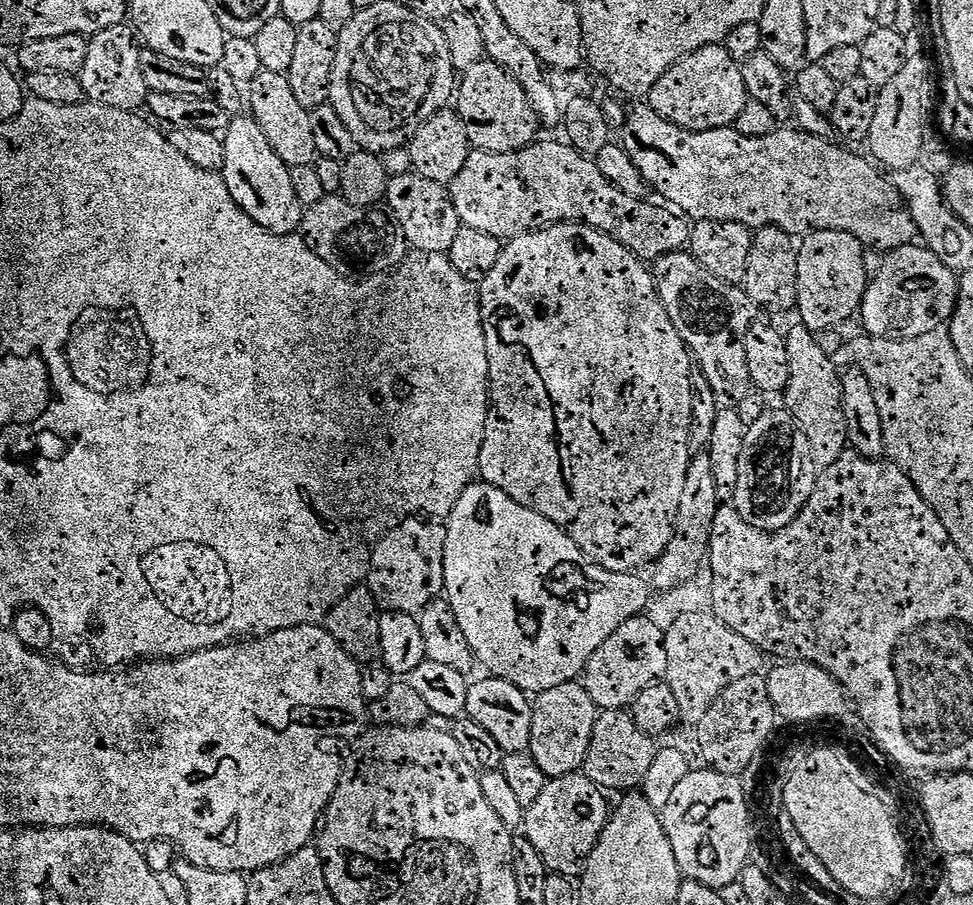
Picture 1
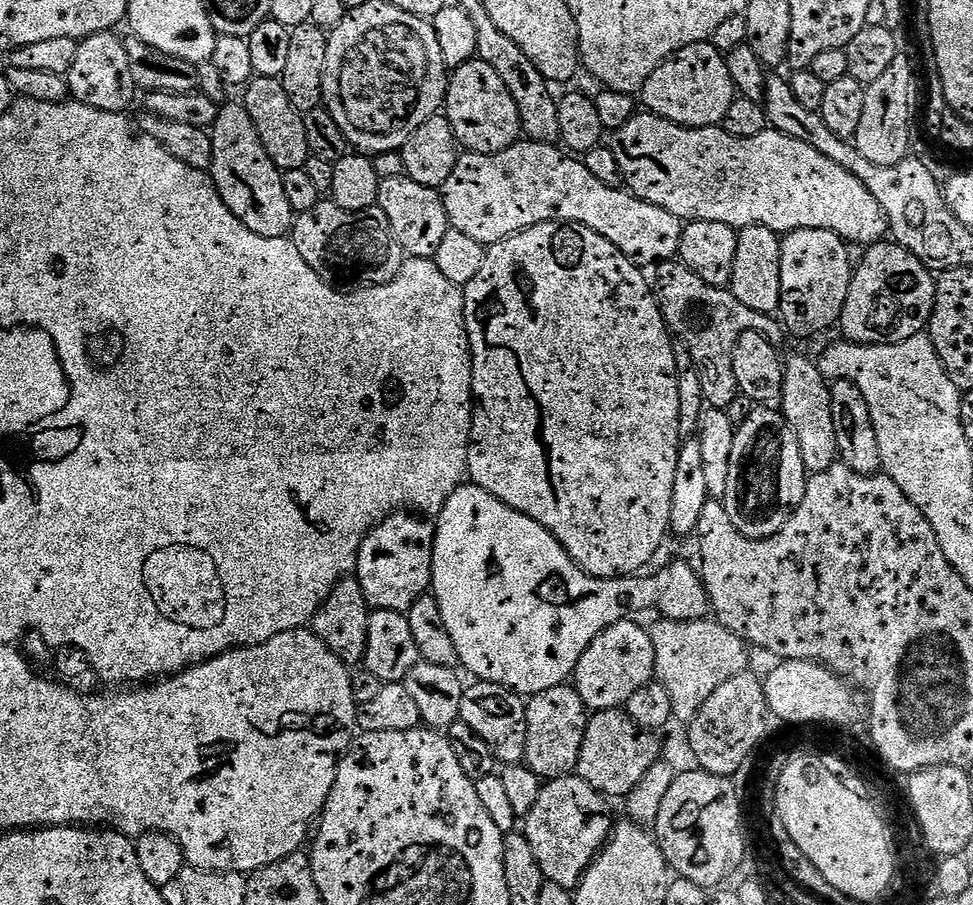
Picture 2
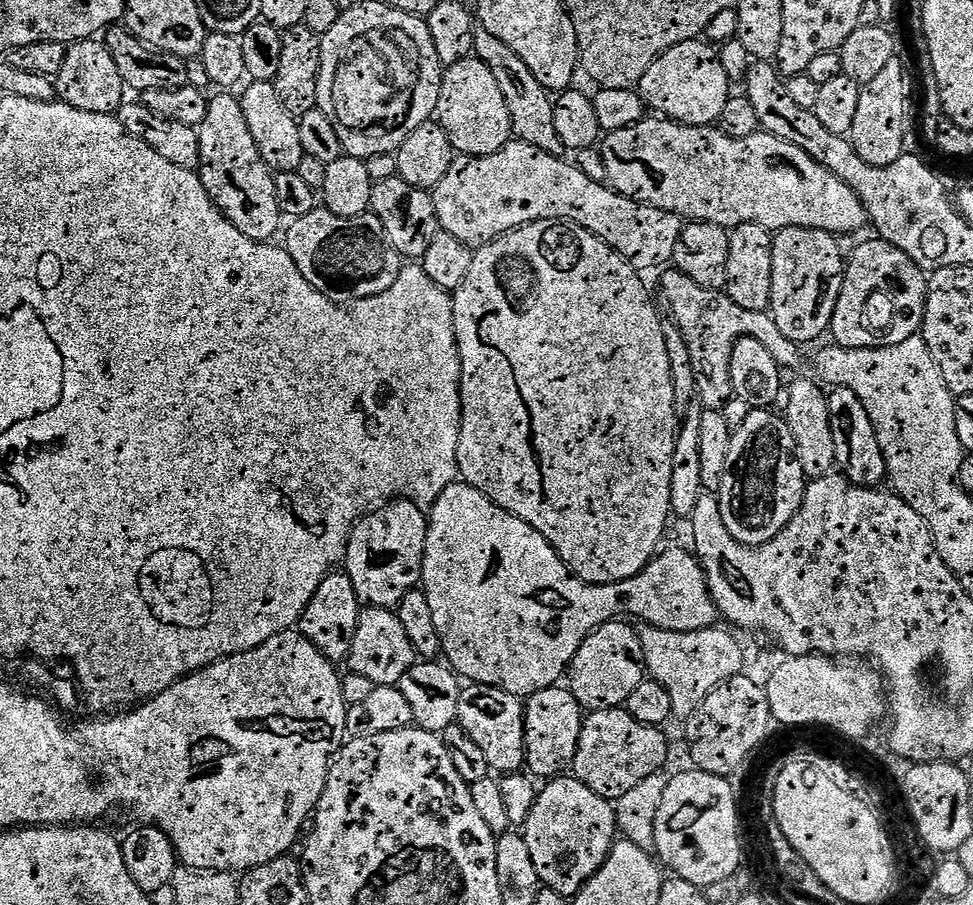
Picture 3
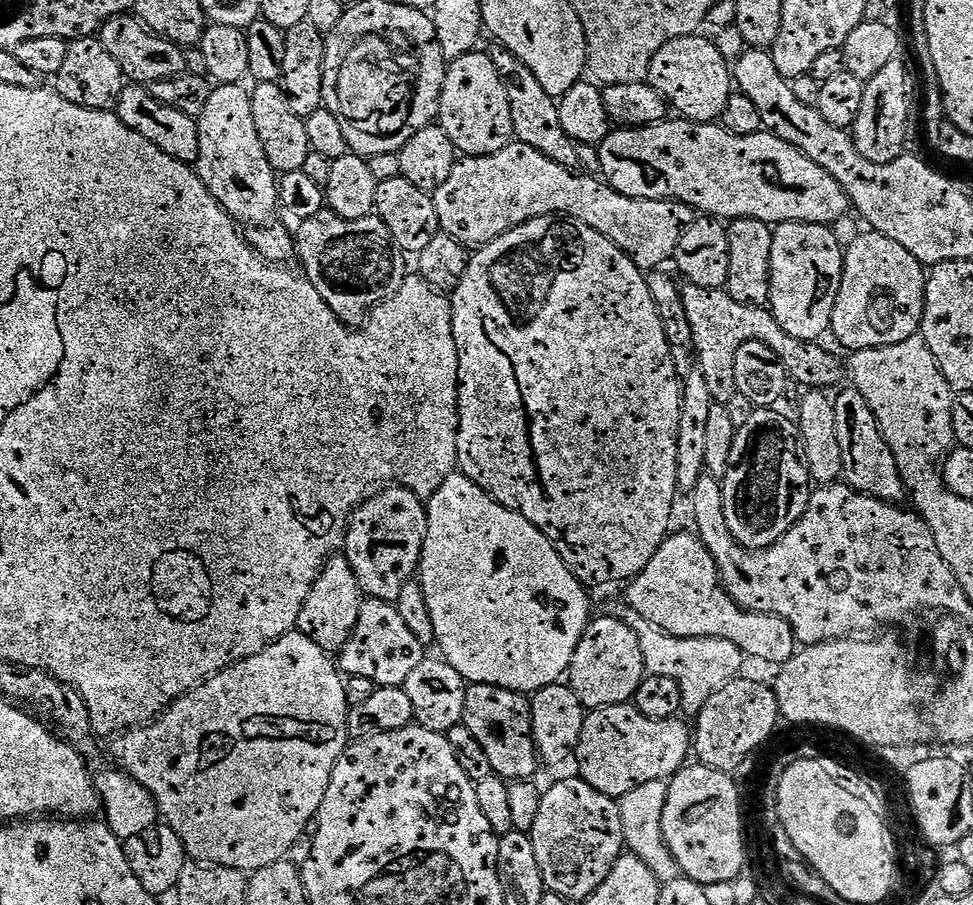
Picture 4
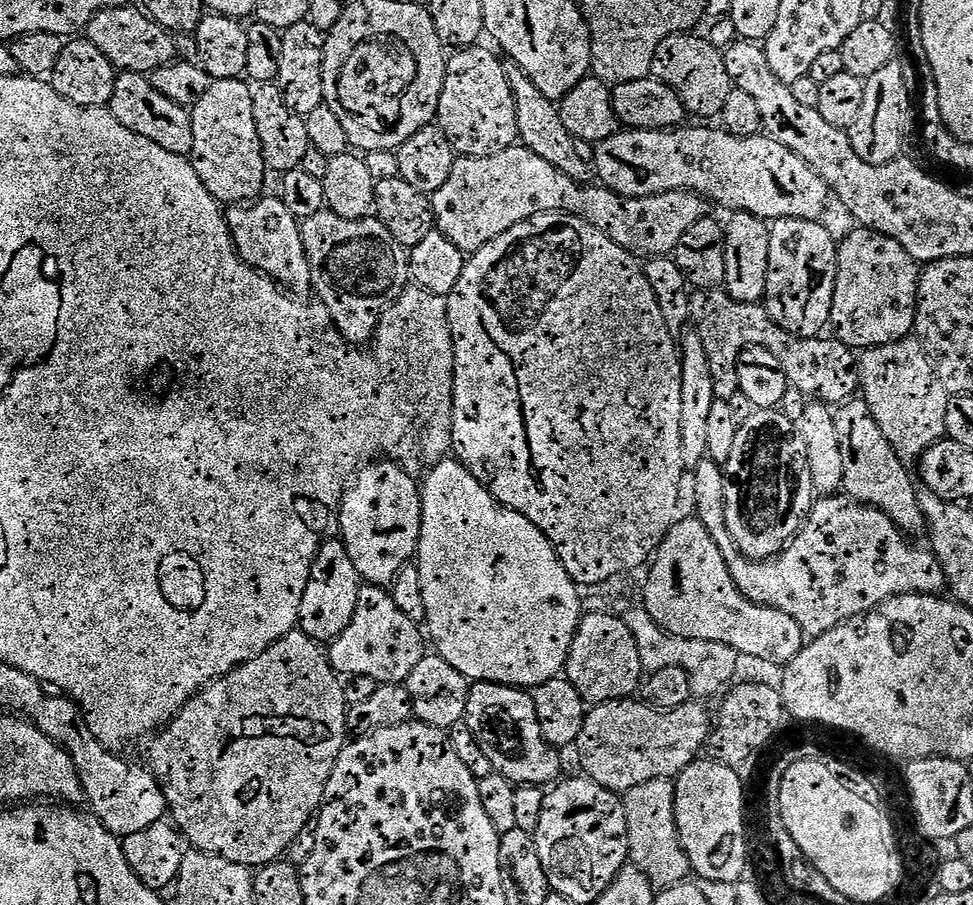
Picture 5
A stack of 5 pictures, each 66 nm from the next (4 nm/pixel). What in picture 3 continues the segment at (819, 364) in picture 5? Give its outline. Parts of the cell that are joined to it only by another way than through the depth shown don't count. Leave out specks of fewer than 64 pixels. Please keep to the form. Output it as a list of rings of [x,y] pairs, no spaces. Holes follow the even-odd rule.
[[[671,270],[660,280],[660,288],[668,299],[668,308],[680,326],[681,335],[687,342],[693,357],[698,361],[699,371],[708,379],[708,385],[703,385],[702,396],[708,402],[733,399],[732,379],[730,378],[730,358],[734,354],[734,346],[742,338],[758,338],[770,354],[780,364],[781,369],[788,370],[800,360],[801,349],[774,322],[774,318],[767,311],[746,310],[745,307],[731,300],[727,291],[714,288],[703,288],[694,278],[690,278],[679,270]]]

